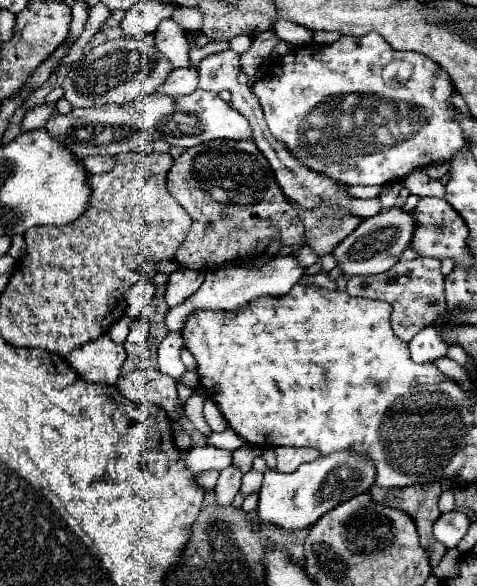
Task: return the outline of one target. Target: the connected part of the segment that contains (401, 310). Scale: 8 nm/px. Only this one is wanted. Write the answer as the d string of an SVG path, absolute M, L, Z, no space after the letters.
M419 257L415 261L399 261L391 271L381 275L357 275L347 283L347 293L353 297L387 301L393 307L391 325L399 339L411 341L421 329L433 325L445 311L445 283L441 275L441 261L431 257Z

